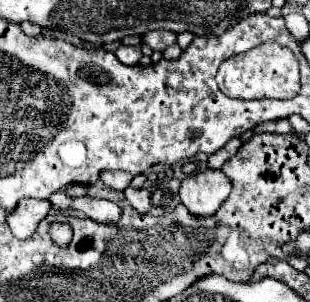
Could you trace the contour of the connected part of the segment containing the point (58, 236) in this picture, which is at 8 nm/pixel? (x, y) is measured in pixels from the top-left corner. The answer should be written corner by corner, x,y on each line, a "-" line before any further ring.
52,225
52,239
60,245
68,243
68,239
72,237
72,229
68,229
66,225

